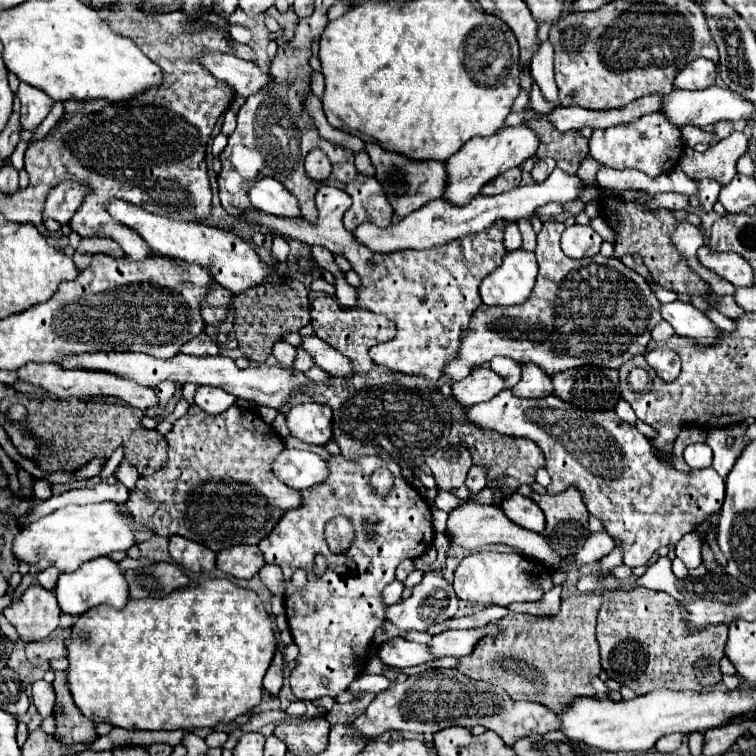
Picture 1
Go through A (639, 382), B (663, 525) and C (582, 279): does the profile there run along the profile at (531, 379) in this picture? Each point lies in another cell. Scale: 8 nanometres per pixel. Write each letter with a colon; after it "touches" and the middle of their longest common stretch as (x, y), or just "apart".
A: apart
B: touches (540, 397)
C: touches (538, 367)

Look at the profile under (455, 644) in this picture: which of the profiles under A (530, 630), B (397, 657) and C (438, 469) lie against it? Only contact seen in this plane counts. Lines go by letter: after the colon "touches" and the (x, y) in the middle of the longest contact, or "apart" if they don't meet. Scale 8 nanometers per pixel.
A: touches (483, 639)
B: touches (431, 651)
C: apart

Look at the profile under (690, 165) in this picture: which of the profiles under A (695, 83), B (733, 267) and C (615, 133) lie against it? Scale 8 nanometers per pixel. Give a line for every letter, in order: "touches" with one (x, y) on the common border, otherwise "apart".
A: apart
B: apart
C: touches (680, 156)

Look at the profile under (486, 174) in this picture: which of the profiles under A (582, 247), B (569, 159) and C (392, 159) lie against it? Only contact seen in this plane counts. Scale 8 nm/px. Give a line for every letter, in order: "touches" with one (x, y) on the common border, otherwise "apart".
A: apart
B: touches (537, 136)
C: touches (446, 180)

